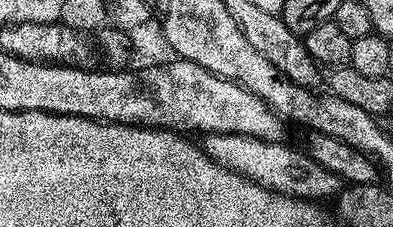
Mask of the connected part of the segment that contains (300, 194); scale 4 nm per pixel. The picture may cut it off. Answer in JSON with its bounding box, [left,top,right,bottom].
[203,133,342,201]

